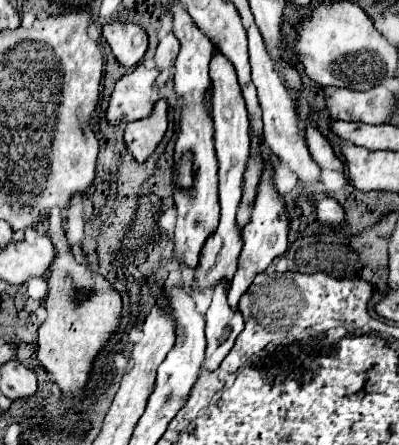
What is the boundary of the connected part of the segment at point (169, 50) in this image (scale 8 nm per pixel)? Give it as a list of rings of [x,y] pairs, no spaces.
[[[169,33],[157,47],[157,53],[155,53],[155,65],[157,69],[161,71],[161,75],[157,77],[157,83],[155,83],[155,89],[161,89],[167,79],[171,77],[173,73],[173,63],[177,59],[177,53],[179,53],[179,43],[177,39],[173,37],[173,33]]]

